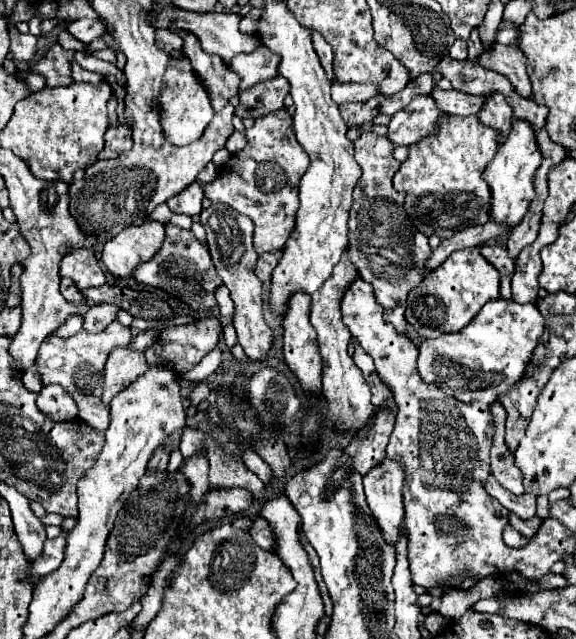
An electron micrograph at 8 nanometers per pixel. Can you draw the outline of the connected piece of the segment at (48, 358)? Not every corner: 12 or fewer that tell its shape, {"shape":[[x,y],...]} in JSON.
{"shape":[[116,320],[98,334],[46,338],[44,386],[60,384],[92,426],[110,350],[130,346]]}

